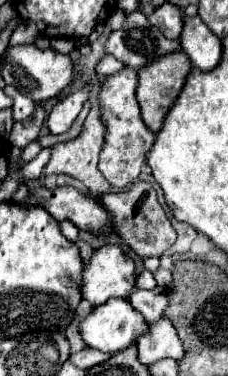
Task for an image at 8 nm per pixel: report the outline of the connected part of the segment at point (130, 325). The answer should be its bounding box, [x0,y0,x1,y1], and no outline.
[80,297,146,353]

